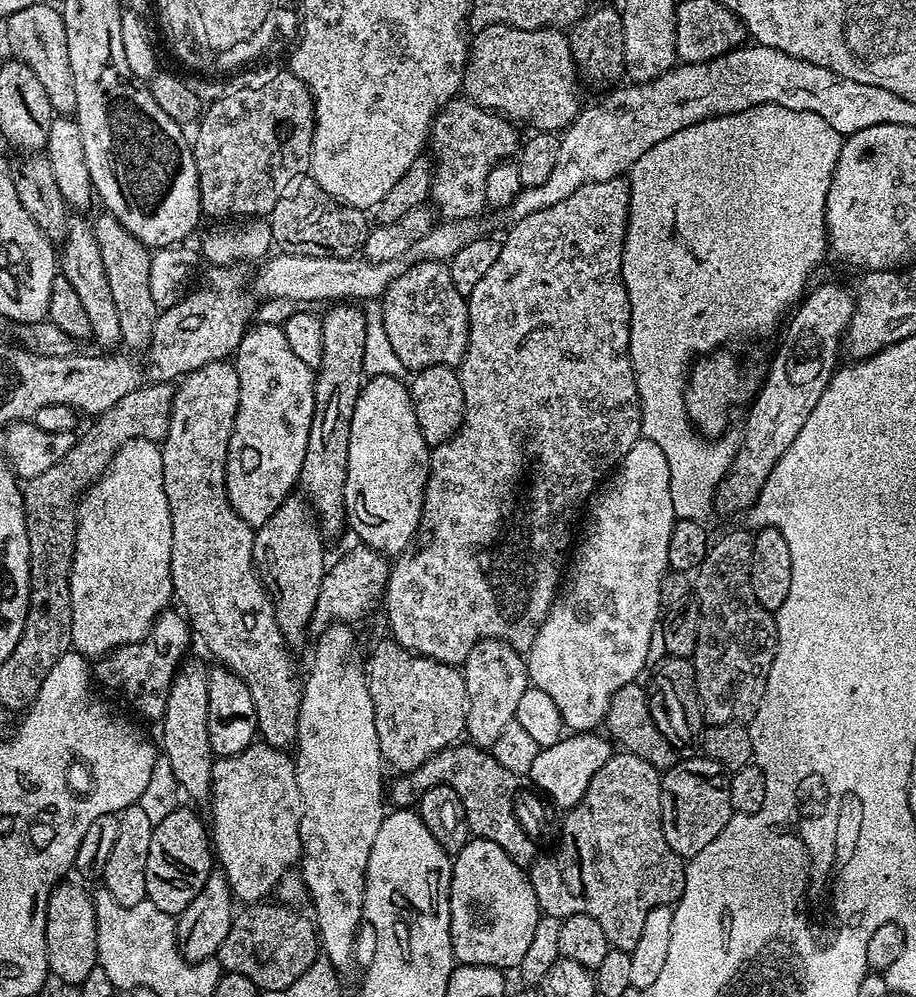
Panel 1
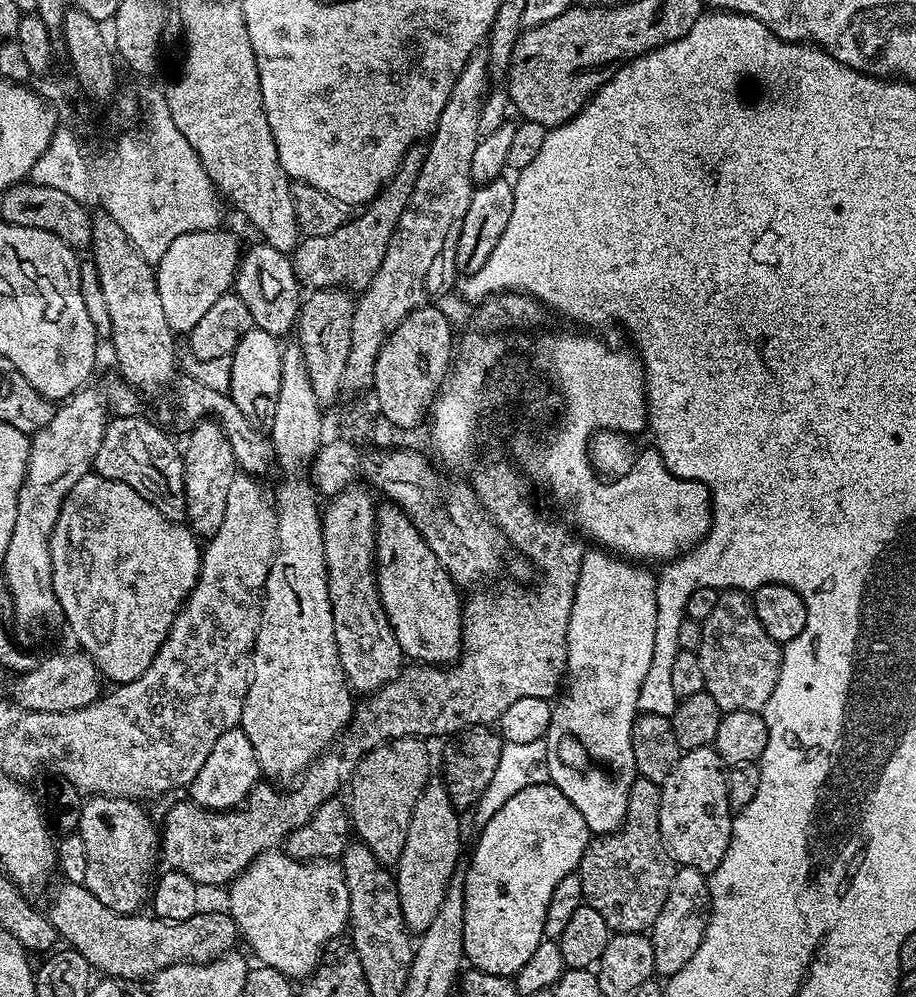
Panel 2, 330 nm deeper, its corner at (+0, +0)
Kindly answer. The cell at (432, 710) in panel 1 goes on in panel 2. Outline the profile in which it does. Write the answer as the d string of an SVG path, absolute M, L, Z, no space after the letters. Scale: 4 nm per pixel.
M407 736L380 744L367 752L358 762L352 775L352 804L350 824L358 835L359 843L373 852L385 866L395 866L406 846L406 834L410 830L410 818L422 790L430 782L428 776L428 748L423 739Z

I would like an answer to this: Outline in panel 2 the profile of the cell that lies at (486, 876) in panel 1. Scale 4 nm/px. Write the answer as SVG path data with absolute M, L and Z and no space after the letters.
M551 782L526 786L526 790L518 790L518 794L514 794L514 798L510 798L510 802L506 802L506 806L502 806L502 810L498 810L498 814L494 814L494 818L490 818L490 822L483 824L479 831L480 837L477 838L476 849L472 852L472 861L466 864L464 955L467 963L475 971L515 977L516 972L522 970L526 962L530 962L534 950L538 950L538 946L544 941L546 910L550 910L550 898L554 894L554 888L558 886L558 882L562 882L562 878L566 878L566 874L579 869L580 859L588 845L590 833L586 826L586 818L578 814L578 806L574 806L574 802L570 802L570 798L566 798L566 794L562 794L562 790L555 788Z

